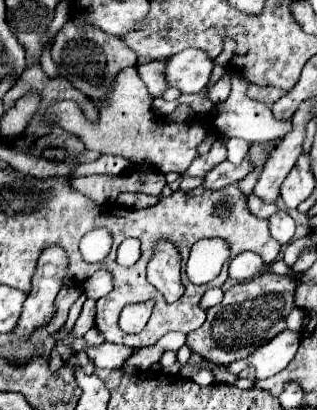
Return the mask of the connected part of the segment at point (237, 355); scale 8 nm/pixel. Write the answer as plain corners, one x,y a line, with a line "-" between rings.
263,273
251,281
235,283
219,305
207,309
207,321
187,335
187,345
193,353
213,363
247,359
287,327
287,315
295,309
295,287
293,277
277,273

